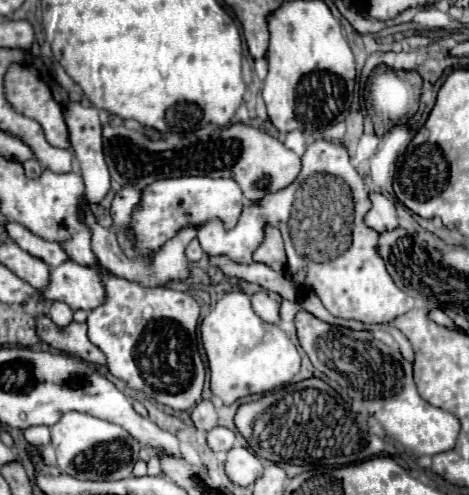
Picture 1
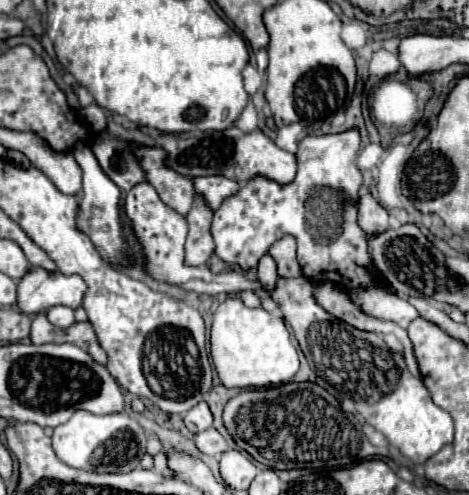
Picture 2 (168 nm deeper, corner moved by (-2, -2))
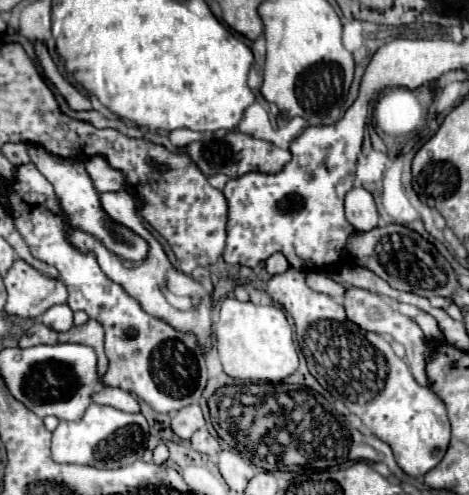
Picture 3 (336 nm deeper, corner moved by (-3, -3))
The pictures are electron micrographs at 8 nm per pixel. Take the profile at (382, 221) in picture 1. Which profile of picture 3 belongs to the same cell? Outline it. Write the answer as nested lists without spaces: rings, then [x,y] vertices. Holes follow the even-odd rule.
[[[353,187],[345,195],[345,217],[355,231],[371,231],[377,227],[377,207],[373,195],[363,187]]]

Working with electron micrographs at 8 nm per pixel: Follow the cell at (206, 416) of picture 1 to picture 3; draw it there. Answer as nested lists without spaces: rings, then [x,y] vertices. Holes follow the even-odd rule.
[[[187,405],[171,413],[171,429],[181,439],[191,439],[191,435],[203,425],[205,425],[205,419],[199,405]]]

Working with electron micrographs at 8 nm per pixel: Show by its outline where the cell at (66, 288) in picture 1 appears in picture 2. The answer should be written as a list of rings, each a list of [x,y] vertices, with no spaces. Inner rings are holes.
[[[32,268],[26,278],[18,282],[18,306],[26,314],[40,314],[52,306],[64,304],[76,310],[86,296],[86,282],[82,276],[66,276],[60,270],[48,272]]]

